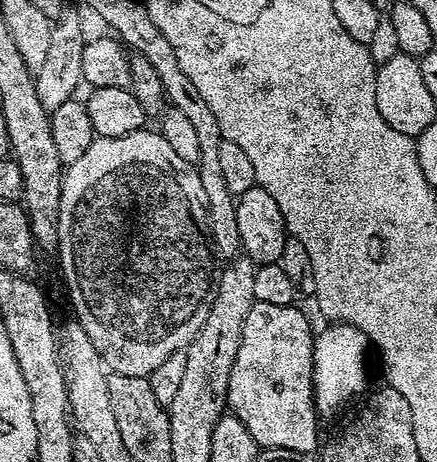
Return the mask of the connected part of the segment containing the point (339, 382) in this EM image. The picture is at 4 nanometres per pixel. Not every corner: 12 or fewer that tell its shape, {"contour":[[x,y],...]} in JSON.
{"contour":[[358,328],[315,335],[312,395],[320,416],[369,389],[370,343]]}

